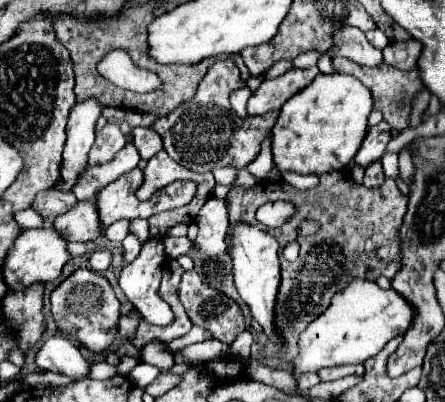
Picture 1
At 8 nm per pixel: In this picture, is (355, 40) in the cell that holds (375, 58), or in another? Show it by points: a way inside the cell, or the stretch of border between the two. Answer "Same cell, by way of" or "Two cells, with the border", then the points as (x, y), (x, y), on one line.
Same cell, by way of (364, 43)

